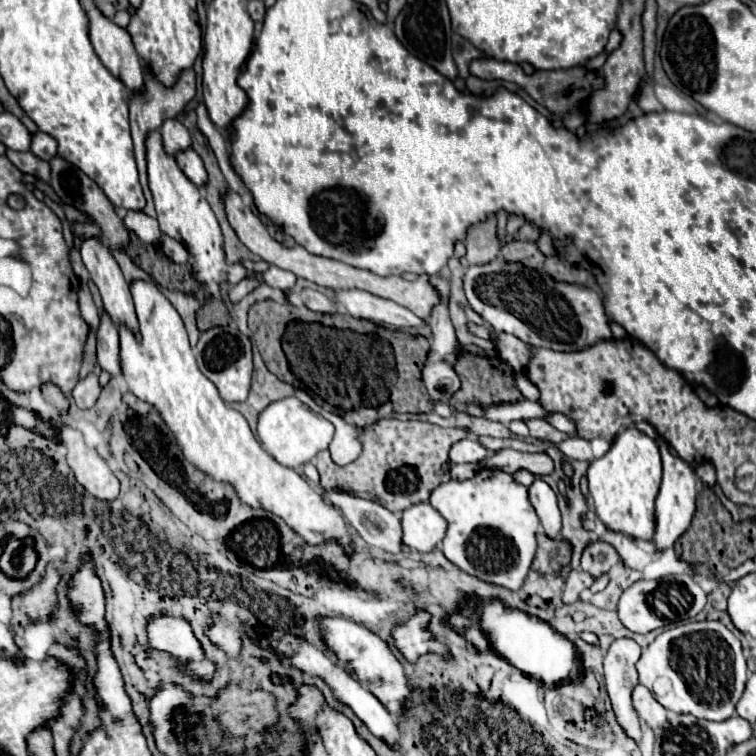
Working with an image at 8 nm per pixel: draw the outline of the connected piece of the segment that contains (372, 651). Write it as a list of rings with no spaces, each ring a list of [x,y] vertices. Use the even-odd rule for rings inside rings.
[[[323,618],[321,620],[321,636],[325,638],[325,644],[331,652],[337,654],[341,662],[345,662],[351,670],[355,670],[357,678],[365,684],[369,684],[371,692],[383,702],[383,706],[391,714],[399,714],[403,710],[403,702],[409,696],[409,684],[405,682],[405,672],[401,662],[391,654],[389,646],[369,632],[365,626],[355,624],[351,620],[343,618]]]

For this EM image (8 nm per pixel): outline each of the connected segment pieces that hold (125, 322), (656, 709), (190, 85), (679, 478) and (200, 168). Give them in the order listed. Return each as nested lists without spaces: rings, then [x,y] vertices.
[[[87,238],[81,244],[81,256],[83,256],[83,264],[87,266],[87,270],[91,274],[91,280],[97,284],[97,288],[101,292],[105,312],[109,314],[109,318],[115,324],[115,328],[125,326],[127,330],[131,330],[135,334],[137,340],[141,340],[141,334],[137,330],[139,324],[137,324],[137,316],[135,316],[135,308],[133,308],[133,296],[131,296],[129,284],[125,282],[125,278],[123,278],[123,274],[119,270],[119,264],[113,258],[113,254],[109,250],[105,250],[105,246],[101,246],[101,242],[97,242],[95,238]]]
[[[637,684],[635,690],[633,690],[633,706],[637,710],[637,714],[653,728],[657,730],[667,718],[667,710],[653,698],[653,694],[643,686],[643,684]]]
[[[185,70],[181,74],[181,78],[171,87],[161,86],[157,80],[153,80],[153,74],[145,74],[145,92],[143,94],[135,94],[131,96],[131,104],[129,104],[129,112],[131,112],[131,136],[135,142],[135,158],[137,158],[137,166],[139,166],[139,178],[141,184],[145,188],[145,196],[147,196],[147,204],[143,208],[143,212],[151,218],[155,218],[155,208],[153,208],[153,200],[151,200],[151,192],[147,188],[147,158],[145,158],[145,138],[149,132],[159,130],[161,124],[167,118],[173,118],[184,110],[191,98],[196,95],[196,76],[193,70]]]
[[[657,436],[655,440],[659,444],[659,452],[663,458],[663,490],[659,490],[657,502],[655,502],[655,534],[653,534],[653,544],[657,550],[665,552],[667,548],[671,548],[675,544],[675,540],[689,528],[691,518],[695,514],[695,496],[697,496],[697,486],[695,486],[695,478],[693,478],[693,468],[681,460],[679,456],[675,456],[669,450],[669,444]]]
[[[189,148],[185,150],[185,154],[181,154],[181,158],[177,158],[179,168],[183,170],[183,174],[195,184],[195,186],[203,186],[207,182],[207,170],[199,158],[199,154]]]

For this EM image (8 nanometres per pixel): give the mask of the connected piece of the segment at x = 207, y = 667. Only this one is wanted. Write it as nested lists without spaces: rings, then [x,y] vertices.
[[[165,612],[147,618],[147,646],[171,654],[183,674],[211,682],[215,676],[215,662],[205,656],[201,642],[195,638],[191,624],[183,616],[169,616]]]

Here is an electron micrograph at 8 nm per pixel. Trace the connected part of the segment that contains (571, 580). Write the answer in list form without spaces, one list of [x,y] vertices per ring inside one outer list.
[[[571,572],[567,576],[567,586],[565,586],[565,592],[563,592],[563,602],[565,604],[573,604],[579,600],[579,594],[583,588],[591,586],[593,584],[593,578],[587,574],[587,572]]]

